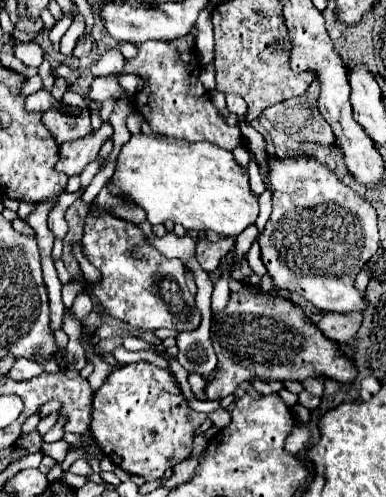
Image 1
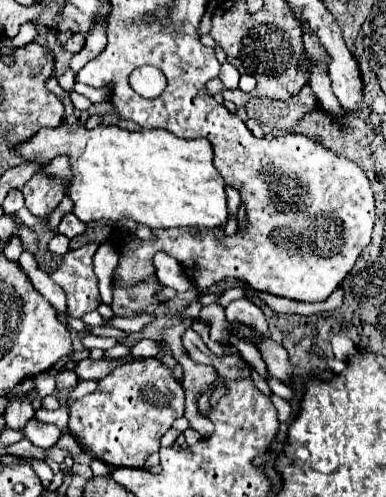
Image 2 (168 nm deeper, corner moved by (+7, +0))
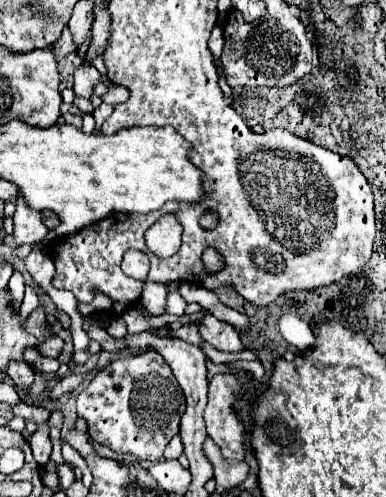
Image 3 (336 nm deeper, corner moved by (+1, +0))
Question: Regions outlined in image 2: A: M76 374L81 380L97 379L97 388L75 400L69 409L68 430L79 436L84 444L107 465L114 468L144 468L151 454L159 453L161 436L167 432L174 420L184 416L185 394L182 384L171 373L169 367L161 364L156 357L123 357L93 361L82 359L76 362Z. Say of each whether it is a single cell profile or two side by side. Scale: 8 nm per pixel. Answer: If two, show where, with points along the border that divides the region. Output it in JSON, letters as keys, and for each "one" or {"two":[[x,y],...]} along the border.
{"A":{"two":[[136,359],[116,365],[103,377],[97,379]]}}

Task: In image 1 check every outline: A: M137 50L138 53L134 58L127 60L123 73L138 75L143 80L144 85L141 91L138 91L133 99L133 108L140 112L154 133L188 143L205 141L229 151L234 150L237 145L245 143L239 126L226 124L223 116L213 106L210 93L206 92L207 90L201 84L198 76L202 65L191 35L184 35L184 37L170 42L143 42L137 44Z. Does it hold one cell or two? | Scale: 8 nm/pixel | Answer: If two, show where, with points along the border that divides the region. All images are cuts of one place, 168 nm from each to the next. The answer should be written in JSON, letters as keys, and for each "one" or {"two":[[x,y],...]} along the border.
{"A":"one"}

